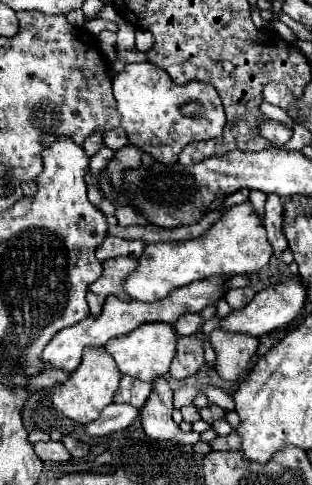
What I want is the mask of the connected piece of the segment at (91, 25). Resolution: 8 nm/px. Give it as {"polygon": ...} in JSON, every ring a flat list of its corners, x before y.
{"polygon":[[92,19,92,21,88,21,84,27,86,27,90,33,94,33,94,35,98,35,98,33,104,31,104,29,108,29,108,31,118,31,118,25,112,23,112,21,106,21,106,19]]}

